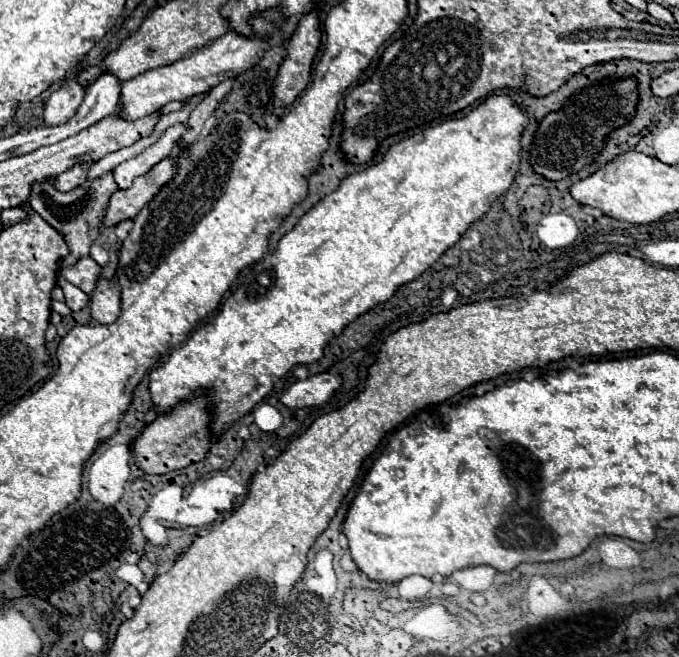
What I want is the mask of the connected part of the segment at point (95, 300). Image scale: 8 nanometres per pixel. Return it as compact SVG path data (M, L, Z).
M98 278L90 296L90 314L100 324L110 324L120 316L120 288L112 280Z

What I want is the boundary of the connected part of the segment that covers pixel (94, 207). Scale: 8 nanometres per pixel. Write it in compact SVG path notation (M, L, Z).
M104 172L100 178L86 180L84 184L76 186L70 192L60 192L56 188L56 178L46 178L42 182L32 182L30 184L30 198L28 204L48 222L52 224L58 232L64 232L64 240L68 240L68 246L72 248L68 260L64 260L62 266L72 264L72 260L78 260L88 254L92 242L96 240L100 232L100 216L104 214L104 208L108 204L108 198L112 192L106 192L106 182L110 188L114 188L114 178L112 172Z

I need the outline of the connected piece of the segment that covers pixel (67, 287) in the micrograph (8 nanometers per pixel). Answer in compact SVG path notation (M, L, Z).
M58 276L58 286L64 290L66 304L68 304L68 308L70 308L72 312L78 312L78 310L82 310L82 308L86 306L88 296L86 296L80 288L76 288L74 284L68 284L68 282L64 280L64 276Z

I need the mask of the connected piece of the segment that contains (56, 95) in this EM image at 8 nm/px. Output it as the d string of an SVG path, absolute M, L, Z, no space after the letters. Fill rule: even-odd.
M76 76L66 78L60 88L56 88L50 98L46 100L46 110L44 110L44 122L48 126L60 126L68 122L74 114L76 108L84 100L84 86L76 80Z

